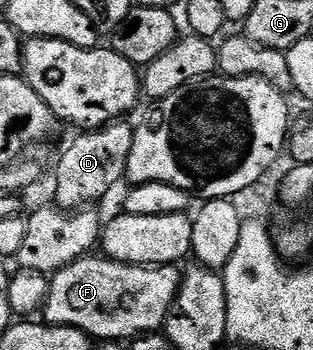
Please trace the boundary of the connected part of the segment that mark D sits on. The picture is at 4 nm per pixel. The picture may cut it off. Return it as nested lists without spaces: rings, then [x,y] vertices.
[[[121,119],[118,121],[111,121],[108,125],[103,125],[101,129],[89,129],[87,131],[77,132],[75,135],[76,138],[73,139],[72,142],[69,143],[68,146],[64,149],[64,154],[60,157],[60,162],[56,165],[56,201],[55,204],[59,206],[59,208],[65,211],[75,211],[81,207],[87,206],[89,203],[96,203],[92,201],[100,201],[104,196],[107,195],[108,192],[111,191],[112,188],[115,187],[116,181],[124,181],[126,174],[128,172],[128,159],[130,157],[130,147],[134,141],[134,135],[132,134],[133,126],[131,124],[127,125],[127,120]]]

